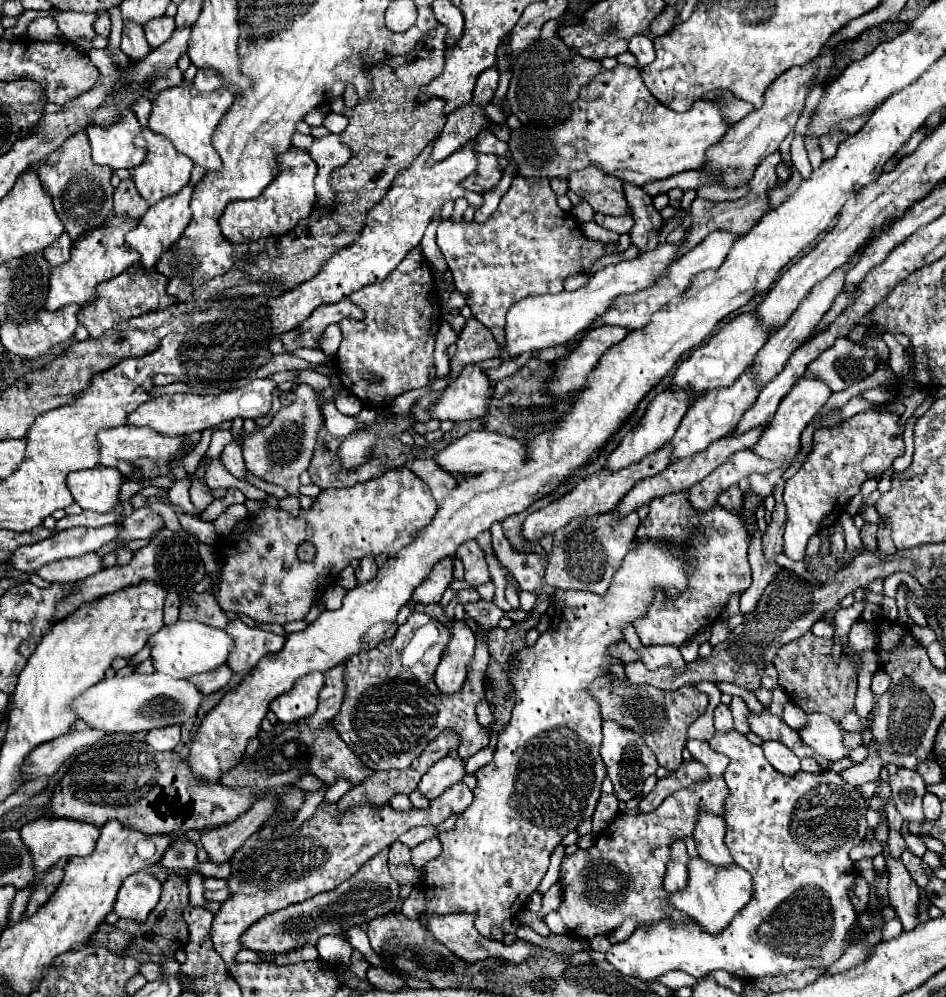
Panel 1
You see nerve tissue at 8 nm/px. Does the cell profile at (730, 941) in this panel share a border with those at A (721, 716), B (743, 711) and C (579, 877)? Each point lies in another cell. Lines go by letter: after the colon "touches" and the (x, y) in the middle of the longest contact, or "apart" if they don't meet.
A: touches (724, 733)
B: touches (739, 732)
C: touches (723, 773)

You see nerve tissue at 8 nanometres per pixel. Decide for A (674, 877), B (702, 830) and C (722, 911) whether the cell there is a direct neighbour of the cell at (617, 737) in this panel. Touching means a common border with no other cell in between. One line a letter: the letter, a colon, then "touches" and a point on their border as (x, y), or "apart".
A: apart
B: apart
C: apart

